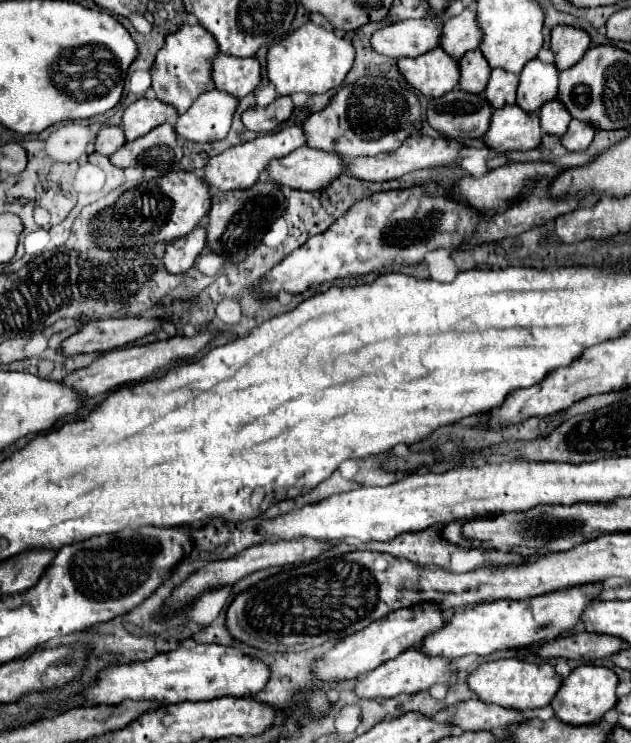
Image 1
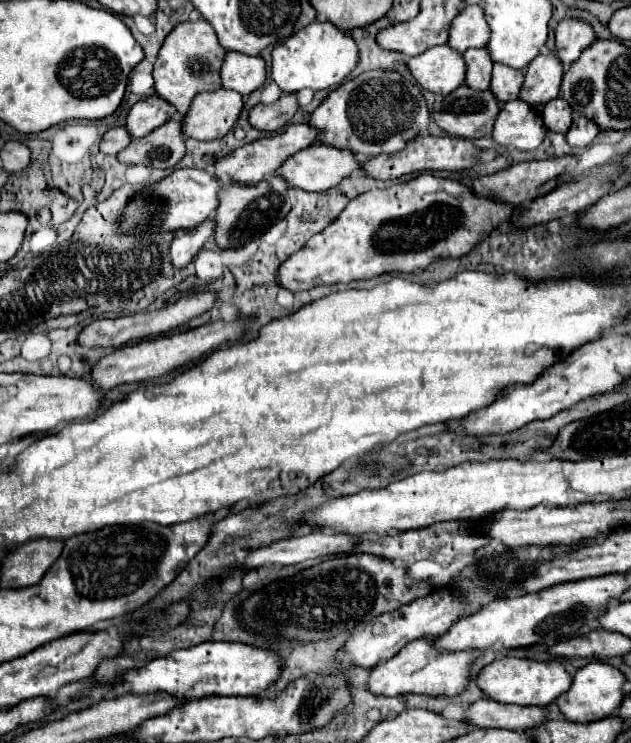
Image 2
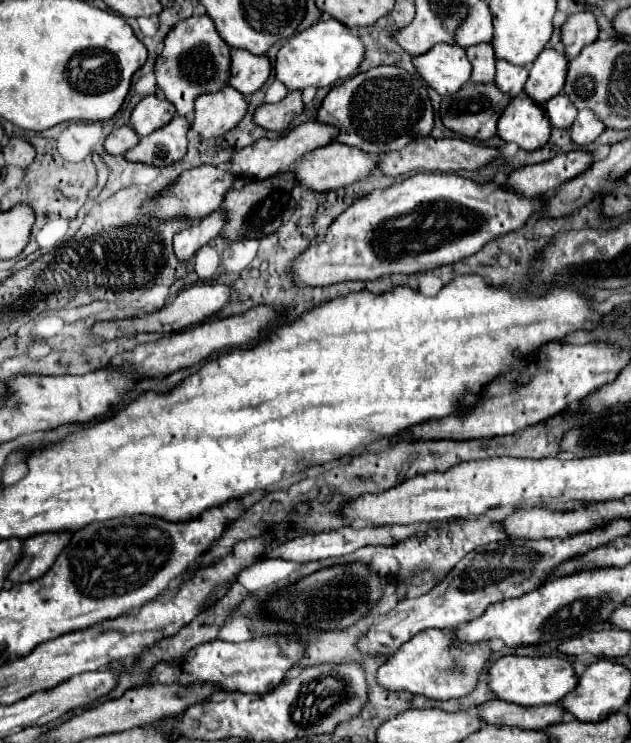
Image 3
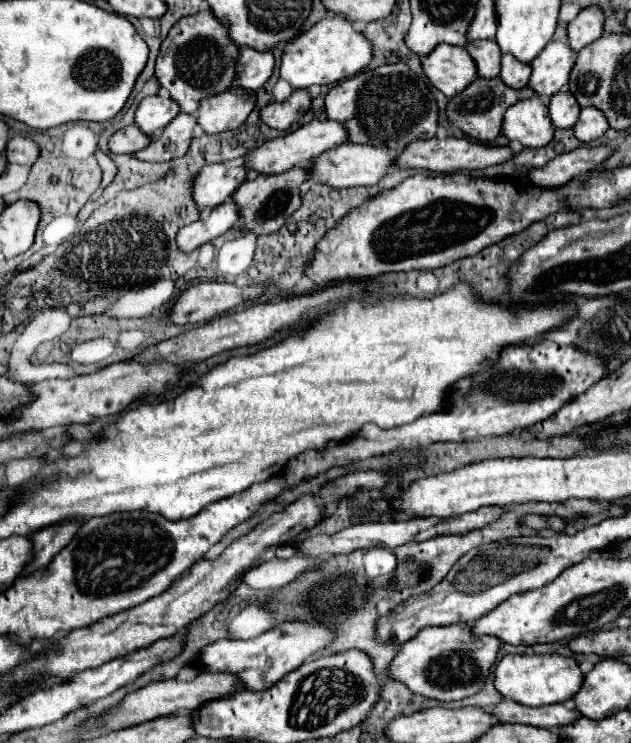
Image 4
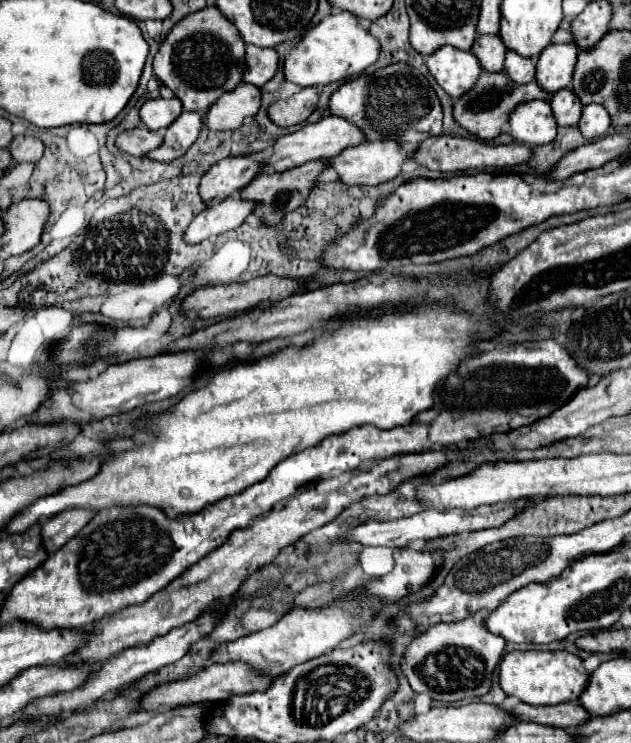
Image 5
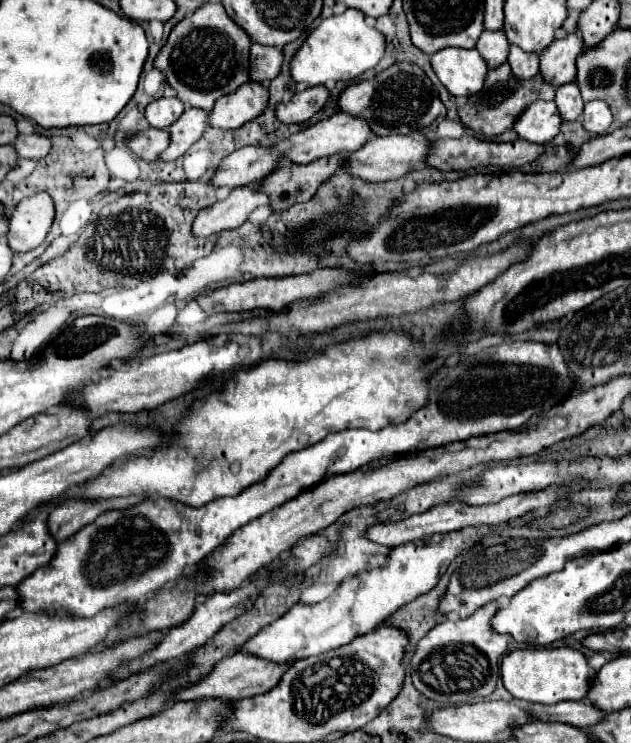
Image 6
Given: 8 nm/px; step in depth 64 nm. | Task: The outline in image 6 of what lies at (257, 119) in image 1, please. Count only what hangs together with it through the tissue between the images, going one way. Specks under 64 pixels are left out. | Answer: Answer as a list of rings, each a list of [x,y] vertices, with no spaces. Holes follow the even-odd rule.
[[[312,86],[302,92],[296,92],[288,104],[278,104],[276,116],[286,124],[302,124],[310,120],[316,112],[324,108],[330,98],[330,90],[326,86]]]

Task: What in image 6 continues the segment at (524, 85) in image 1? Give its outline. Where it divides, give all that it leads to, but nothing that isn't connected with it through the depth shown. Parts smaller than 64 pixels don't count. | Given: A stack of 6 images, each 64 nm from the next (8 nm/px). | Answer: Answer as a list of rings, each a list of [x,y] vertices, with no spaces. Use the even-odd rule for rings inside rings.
[[[572,32],[566,38],[554,40],[540,54],[540,74],[552,86],[562,86],[576,78],[576,58],[582,52],[584,42],[580,34]]]

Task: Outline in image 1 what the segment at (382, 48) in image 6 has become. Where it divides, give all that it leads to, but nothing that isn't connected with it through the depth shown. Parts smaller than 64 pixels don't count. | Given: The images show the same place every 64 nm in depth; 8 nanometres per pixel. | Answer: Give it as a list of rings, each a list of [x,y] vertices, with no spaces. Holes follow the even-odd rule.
[[[308,22],[268,50],[268,80],[276,86],[280,96],[292,96],[296,92],[322,94],[342,86],[352,64],[354,46],[348,38]]]

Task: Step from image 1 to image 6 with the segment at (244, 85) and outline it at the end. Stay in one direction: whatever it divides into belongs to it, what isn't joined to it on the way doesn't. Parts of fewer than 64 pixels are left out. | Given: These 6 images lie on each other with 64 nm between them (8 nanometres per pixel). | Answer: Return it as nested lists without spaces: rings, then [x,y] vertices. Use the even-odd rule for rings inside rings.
[[[252,44],[250,48],[250,78],[258,82],[270,82],[280,74],[284,60],[282,48]]]

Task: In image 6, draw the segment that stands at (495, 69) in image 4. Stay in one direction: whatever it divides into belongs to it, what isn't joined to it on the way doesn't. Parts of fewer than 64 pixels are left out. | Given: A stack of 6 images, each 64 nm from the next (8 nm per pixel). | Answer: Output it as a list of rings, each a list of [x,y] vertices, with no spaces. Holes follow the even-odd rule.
[[[484,30],[478,44],[476,44],[476,50],[484,56],[484,60],[488,62],[488,68],[496,68],[502,62],[506,62],[508,52],[510,52],[510,44],[508,44],[508,38],[504,36],[502,30],[496,30],[496,32]]]

